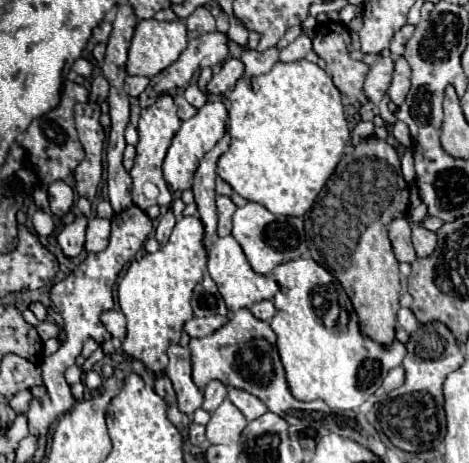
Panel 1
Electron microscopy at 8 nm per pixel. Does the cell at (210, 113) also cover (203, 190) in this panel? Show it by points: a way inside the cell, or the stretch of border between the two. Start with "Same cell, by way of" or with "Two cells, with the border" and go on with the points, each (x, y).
Two cells, with the border (191, 189), (197, 166), (200, 164), (202, 157), (210, 149), (213, 149), (214, 145), (227, 132)

